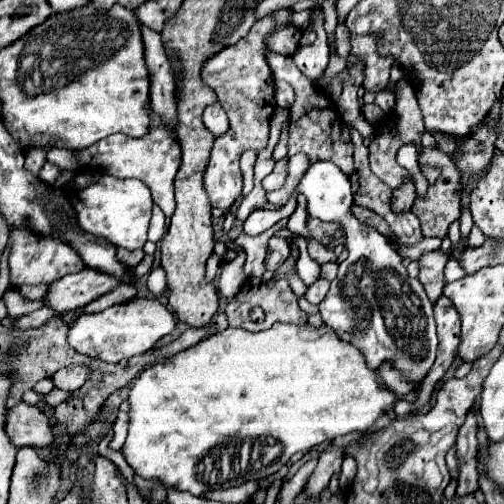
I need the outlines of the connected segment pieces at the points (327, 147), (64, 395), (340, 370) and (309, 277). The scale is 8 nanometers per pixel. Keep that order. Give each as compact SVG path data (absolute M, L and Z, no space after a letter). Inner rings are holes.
M267 53L267 61L272 70L273 77L284 79L293 87L295 91L295 103L291 107L291 125L289 125L289 155L281 161L277 161L275 169L263 179L263 189L265 191L275 191L279 187L283 187L285 179L287 179L287 161L291 155L303 151L309 155L311 163L315 163L317 159L325 159L325 161L333 161L345 175L353 173L353 145L345 143L341 139L341 117L337 113L335 103L323 95L293 63L291 57L279 55L279 53Z
M54 388L47 396L45 396L44 402L50 407L56 407L59 403L69 399L71 395L71 392Z
M275 323L271 329L267 331L259 331L259 333L251 333L251 331L243 331L243 329L231 329L227 327L225 331L221 333L213 333L209 335L207 339L199 341L197 345L173 355L171 359L163 361L163 363L155 363L151 367L147 367L133 383L131 391L129 391L129 403L131 403L131 409L129 409L129 435L127 435L127 441L125 445L121 447L121 453L125 457L125 461L129 463L129 467L143 479L155 479L159 483L163 483L165 487L173 487L177 491L187 491L191 495L203 495L211 489L227 489L227 487L233 487L233 485L239 485L241 479L255 479L255 477L261 477L261 471L255 471L255 467L245 467L241 465L241 457L239 457L239 447L245 439L261 439L261 437L271 437L275 441L279 441L283 445L283 453L281 457L271 463L267 467L267 473L275 473L279 471L283 465L289 463L291 455L299 453L299 451L307 451L315 445L321 445L325 441L331 441L339 435L349 435L353 431L367 431L381 415L387 407L393 407L399 393L407 393L407 389L411 389L411 385L407 385L407 381L403 381L403 375L399 371L393 371L389 369L391 365L383 365L381 371L371 371L367 369L367 363L363 361L363 355L359 353L359 349L355 349L353 345L347 345L345 341L339 341L339 337L335 337L335 331L333 329L327 329L327 325L323 327L311 327L311 325L285 325L285 323ZM377 377L381 377L385 381L385 385L391 389L379 389L377 385ZM213 451L213 457L219 457L217 461L217 469L219 469L219 475L217 475L217 483L203 483L197 479L197 463L209 455Z
M299 236L297 243L301 251L296 264L297 273L301 280L309 286L320 277L320 265L309 256L307 241L304 237Z

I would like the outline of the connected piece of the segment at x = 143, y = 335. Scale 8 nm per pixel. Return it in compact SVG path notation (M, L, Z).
M135 299L121 305L113 305L105 311L87 315L83 313L69 329L69 341L71 347L83 355L91 358L99 358L108 363L119 363L123 359L129 359L133 355L141 355L153 345L169 335L175 329L177 321L173 313L167 311L165 305L161 305L157 299Z

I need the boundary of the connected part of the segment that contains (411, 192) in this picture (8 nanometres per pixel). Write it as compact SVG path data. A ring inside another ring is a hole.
M407 183L407 185L403 185L403 189L393 191L393 209L395 211L411 209L413 199L415 199L415 187L411 183Z

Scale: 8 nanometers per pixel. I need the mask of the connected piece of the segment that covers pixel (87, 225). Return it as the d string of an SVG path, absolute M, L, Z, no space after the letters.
M103 175L99 183L93 183L87 189L77 191L77 195L71 197L71 201L75 201L79 225L83 225L83 229L87 229L89 233L103 237L113 245L125 247L129 251L145 245L153 199L147 185L139 179L117 179L111 175Z

